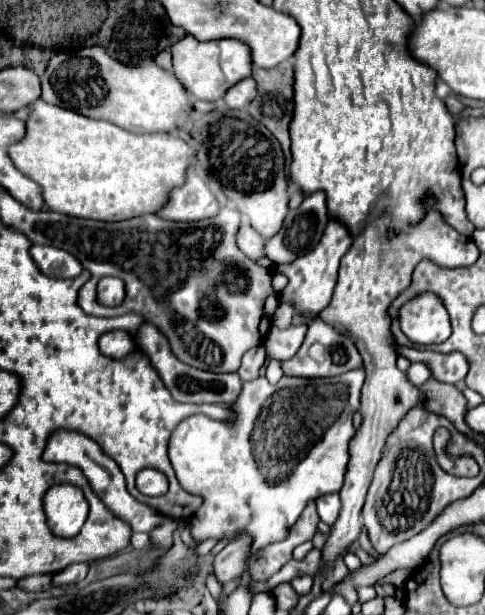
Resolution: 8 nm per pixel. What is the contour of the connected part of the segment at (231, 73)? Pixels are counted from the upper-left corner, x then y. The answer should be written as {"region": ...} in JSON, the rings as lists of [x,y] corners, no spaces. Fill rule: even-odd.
{"region":[[[186,35],[176,45],[170,47],[172,51],[172,73],[184,85],[186,93],[202,101],[218,101],[224,93],[236,85],[240,79],[250,75],[250,49],[242,41],[236,39],[222,39],[222,41],[208,41],[202,43],[192,35]]]}

